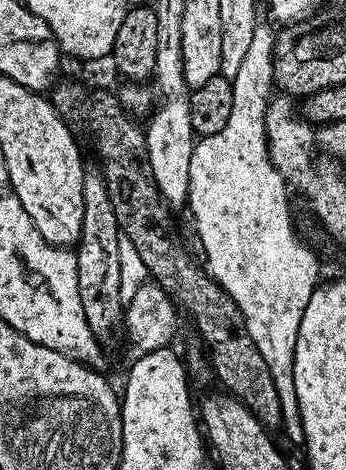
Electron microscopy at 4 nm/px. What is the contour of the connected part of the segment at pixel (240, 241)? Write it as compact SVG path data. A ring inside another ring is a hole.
M258 21L254 25L254 37L246 57L231 80L234 101L230 104L230 117L225 127L218 129L213 136L195 140L190 157L190 189L186 207L192 213L202 244L206 247L207 270L217 285L238 305L238 309L242 309L250 337L258 353L262 353L270 369L270 377L274 377L274 389L278 389L278 401L282 401L283 434L288 434L289 444L300 445L304 443L304 426L300 420L298 397L294 393L294 345L298 341L302 313L306 313L306 304L310 302L321 276L315 253L296 237L292 229L292 211L288 208L290 188L282 173L278 173L273 165L268 152L266 109L274 95L272 58L277 36L273 24L268 23Z

